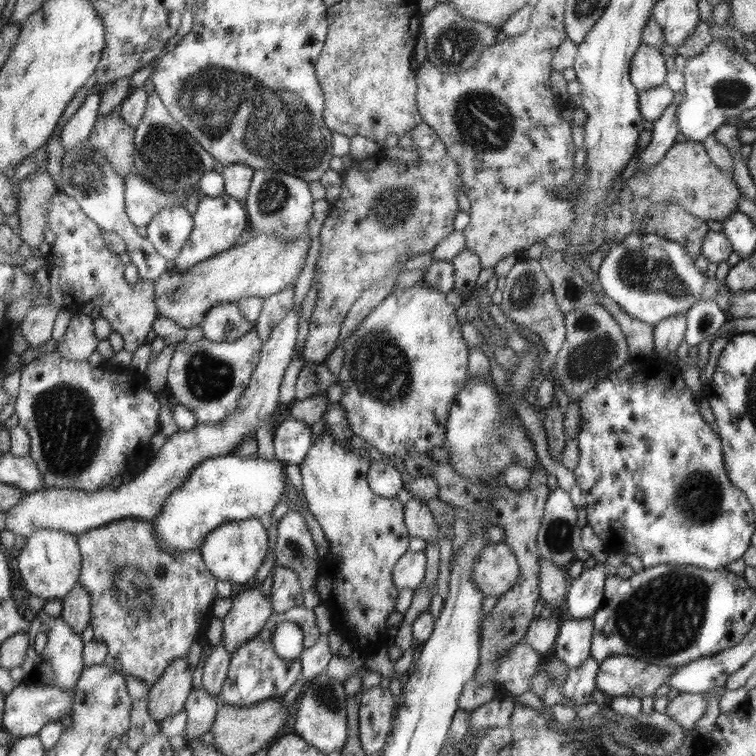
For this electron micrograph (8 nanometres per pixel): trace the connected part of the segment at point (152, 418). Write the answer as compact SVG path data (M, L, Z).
M57 349L52 352L45 352L29 364L21 367L19 392L14 402L14 410L20 419L19 426L22 427L28 437L30 437L30 456L40 466L43 473L43 483L46 489L48 488L74 488L76 490L96 491L108 486L118 474L126 472L128 468L128 458L136 458L138 462L143 461L142 450L148 450L148 442L150 438L158 432L158 412L160 412L160 402L156 398L156 394L152 394L146 386L146 380L138 378L134 372L110 372L109 367L94 368L92 364L88 364L88 360L74 362L71 359L63 358L60 351Z

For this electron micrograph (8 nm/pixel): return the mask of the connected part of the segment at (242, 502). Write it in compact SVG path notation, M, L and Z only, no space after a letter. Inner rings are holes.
M224 455L210 458L201 462L184 484L169 494L160 515L151 523L155 526L155 534L159 536L159 542L170 554L196 550L203 545L207 534L220 526L233 521L247 521L248 519L260 519L270 514L276 506L279 506L287 483L287 476L278 460L267 460L255 456L242 457L240 455Z

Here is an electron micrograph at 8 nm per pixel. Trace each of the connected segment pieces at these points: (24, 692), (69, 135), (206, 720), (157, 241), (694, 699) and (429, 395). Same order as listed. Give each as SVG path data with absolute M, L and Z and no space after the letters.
M16 684L14 690L5 696L1 728L10 732L17 739L24 736L34 736L48 722L60 720L63 714L71 714L72 707L73 690L62 690L53 684Z
M89 92L82 106L63 126L60 140L65 151L78 145L85 145L98 118L100 99L100 93Z
M191 690L187 698L186 708L187 721L184 731L186 739L200 739L203 734L210 731L220 707L218 699L207 690Z
M183 202L161 210L146 227L145 238L164 258L174 260L190 240L195 223Z
M680 693L668 701L666 716L677 722L689 732L693 731L697 720L702 718L707 707L705 694Z
M421 283L408 288L398 287L394 289L383 301L364 319L364 322L355 328L355 331L340 344L344 348L344 363L338 374L338 381L342 387L342 398L339 405L344 408L348 424L353 435L360 436L383 456L395 456L404 460L405 455L427 453L434 447L443 447L447 441L446 427L451 417L451 410L456 404L455 400L460 390L468 384L468 346L466 340L460 334L460 324L456 320L456 310L446 302L444 293Z

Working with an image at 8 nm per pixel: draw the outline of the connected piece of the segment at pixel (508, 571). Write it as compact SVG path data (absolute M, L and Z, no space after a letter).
M504 541L491 543L475 558L471 578L483 591L484 598L506 594L519 580L518 557Z

